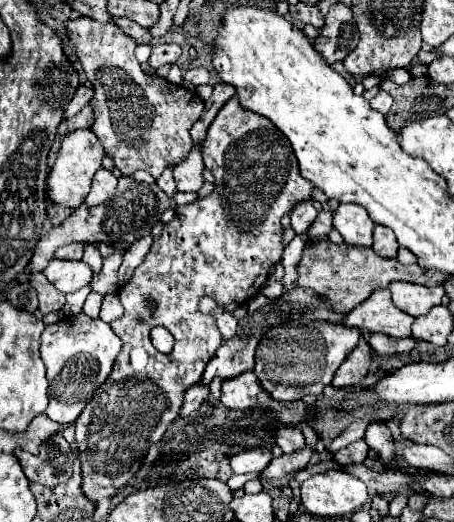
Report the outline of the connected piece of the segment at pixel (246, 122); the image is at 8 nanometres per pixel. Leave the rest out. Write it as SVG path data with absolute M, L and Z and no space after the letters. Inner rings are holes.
M237 97L229 99L229 101L221 107L221 111L217 113L215 121L211 123L211 127L209 127L209 131L207 131L207 139L203 141L201 151L203 151L203 163L205 163L205 167L207 167L207 169L213 173L213 177L215 177L215 181L213 181L215 189L213 189L211 195L207 195L207 197L203 197L203 199L197 199L195 203L179 205L179 207L177 207L173 221L167 223L165 229L163 229L163 233L161 233L161 237L159 237L157 241L153 241L151 251L145 255L145 261L135 269L135 273L131 275L129 283L123 285L123 287L117 291L119 301L121 301L121 305L123 305L123 309L125 309L125 315L123 315L123 319L113 321L113 323L111 323L111 329L113 329L115 335L123 341L123 349L121 349L121 353L119 353L117 359L115 359L115 367L113 367L111 375L107 377L107 383L103 383L103 387L99 387L99 391L95 391L93 399L87 403L87 407L83 409L83 413L79 415L79 419L75 421L75 441L79 443L79 457L81 457L81 465L83 465L83 491L85 491L85 495L87 495L91 501L95 501L95 503L97 503L99 499L103 499L103 497L115 495L115 493L117 493L117 491L119 491L119 489L121 489L121 487L123 487L123 485L137 473L141 459L143 459L143 457L147 455L147 451L149 451L149 445L159 443L161 437L163 437L163 433L167 431L167 425L169 425L173 419L179 417L179 409L181 409L181 405L183 405L183 395L185 395L185 391L187 391L191 385L199 383L199 379L201 379L201 375L203 375L203 367L207 367L211 355L213 355L213 353L217 351L217 347L223 343L221 333L219 333L219 329L217 329L217 325L215 325L215 319L213 319L213 317L207 317L207 315L203 315L203 313L199 311L199 299L201 299L201 297L213 297L225 311L235 311L241 303L245 303L247 299L255 297L255 295L261 291L261 285L265 285L265 281L269 279L269 267L275 265L275 263L279 263L279 261L281 261L281 255L283 255L283 247L281 247L281 237L283 237L281 217L283 217L285 213L289 213L297 203L301 203L301 201L309 201L309 199L311 199L313 185L311 185L307 179L301 177L299 167L297 167L297 157L295 157L295 153L293 153L293 149L291 149L289 139L287 139L287 137L285 137L285 135L283 135L283 133L281 133L269 119L265 119L265 117L253 113L253 111L245 111L245 109L241 109ZM135 317L143 317L143 323L137 323ZM153 327L165 327L165 329L173 335L175 343L173 343L171 353L159 353L159 351L153 347L153 343L151 343L151 329L153 329ZM121 415L123 415L123 417L129 417L129 419L127 419L127 423L129 423L127 427L129 427L129 433L131 433L131 451L119 451L119 455L111 455L111 453L115 453L115 451L111 451L111 449L113 449L111 445L121 445Z

